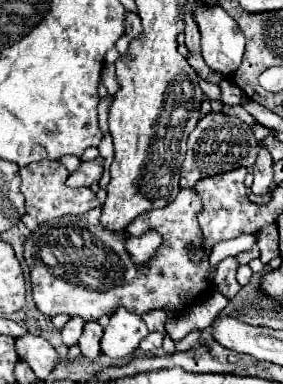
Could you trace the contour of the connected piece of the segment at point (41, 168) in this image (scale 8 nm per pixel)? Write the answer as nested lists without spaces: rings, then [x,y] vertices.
[[[40,160],[20,168],[22,194],[26,196],[26,212],[22,216],[22,222],[28,226],[28,230],[36,230],[42,222],[58,218],[62,214],[84,214],[94,206],[102,206],[90,188],[68,188],[64,184],[66,174],[68,170],[58,160]]]

